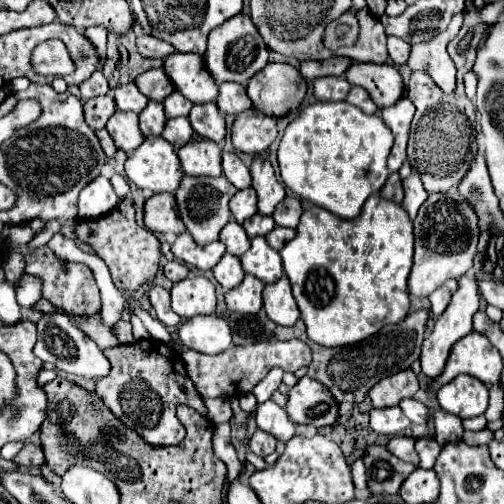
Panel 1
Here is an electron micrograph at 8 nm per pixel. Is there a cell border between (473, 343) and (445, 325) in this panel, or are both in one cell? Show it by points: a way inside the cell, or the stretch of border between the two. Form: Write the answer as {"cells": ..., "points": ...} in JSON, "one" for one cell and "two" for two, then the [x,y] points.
{"cells":"two","points":[[432,380],[435,380],[443,372],[453,345],[473,330]]}

